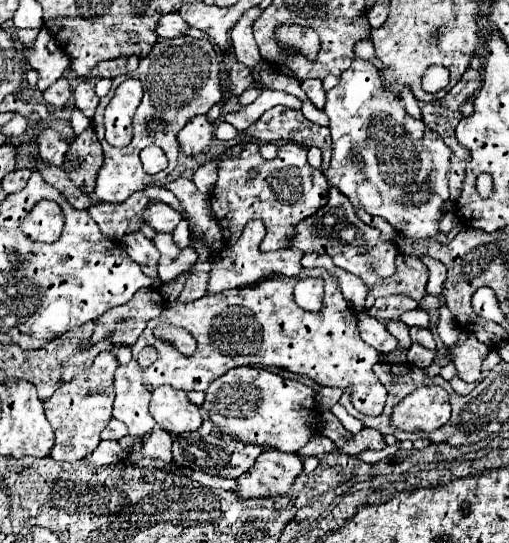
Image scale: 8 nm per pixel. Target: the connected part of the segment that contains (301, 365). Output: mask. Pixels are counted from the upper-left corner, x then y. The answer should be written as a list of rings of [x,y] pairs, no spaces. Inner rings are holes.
[[[302,269],[302,275],[298,275],[298,279],[296,277],[284,277],[284,275],[280,275],[280,279],[274,279],[274,281],[264,281],[264,283],[258,283],[258,285],[248,285],[248,287],[238,287],[238,289],[230,289],[230,291],[222,291],[222,293],[218,293],[218,295],[204,295],[204,297],[200,297],[200,299],[196,299],[196,301],[192,301],[192,303],[178,303],[178,301],[172,301],[172,303],[168,303],[166,305],[166,311],[162,311],[162,315],[158,317],[158,319],[152,319],[148,325],[146,325],[146,329],[144,329],[144,333],[138,337],[138,341],[134,343],[134,347],[132,347],[132,361],[128,363],[128,365],[124,365],[124,367],[118,367],[118,371],[116,371],[116,377],[114,377],[114,389],[116,389],[116,401],[114,401],[114,417],[118,419],[118,421],[122,421],[126,427],[128,427],[128,433],[130,435],[136,435],[136,437],[144,437],[144,435],[148,435],[152,429],[154,429],[154,419],[150,419],[150,413],[148,413],[148,403],[150,403],[150,395],[152,395],[152,391],[156,389],[156,387],[160,387],[160,385],[170,385],[170,387],[176,387],[176,389],[182,389],[182,391],[206,391],[208,389],[208,385],[216,379],[216,377],[220,377],[220,375],[224,375],[228,369],[232,369],[232,367],[242,367],[242,365],[264,365],[264,367],[282,367],[282,369],[288,369],[288,371],[292,371],[292,373],[300,373],[300,375],[306,375],[306,377],[310,377],[312,381],[316,381],[316,383],[320,383],[320,385],[330,385],[330,387],[342,387],[342,389],[348,389],[348,387],[352,387],[352,403],[354,403],[354,407],[358,409],[358,411],[362,411],[362,413],[366,413],[366,415],[380,415],[382,413],[382,407],[384,407],[384,403],[386,403],[386,389],[382,387],[382,383],[378,381],[378,377],[374,375],[374,371],[372,371],[372,367],[378,363],[378,351],[374,351],[372,347],[368,347],[366,343],[362,343],[362,339],[360,339],[360,335],[358,335],[358,329],[354,327],[354,311],[350,309],[350,305],[344,301],[344,297],[342,297],[342,293],[338,291],[338,283],[336,283],[336,279],[328,273],[328,271],[324,271],[324,269]],[[308,277],[322,277],[324,279],[324,303],[322,303],[322,309],[320,309],[320,313],[308,313],[308,311],[304,311],[302,307],[298,307],[296,305],[296,301],[294,301],[294,295],[292,295],[292,289],[294,289],[294,285],[296,285],[296,281],[298,279],[308,279]],[[156,325],[174,325],[174,327],[184,327],[194,339],[196,339],[196,343],[198,343],[198,347],[196,347],[196,351],[194,351],[194,355],[190,355],[190,357],[186,357],[186,355],[182,355],[180,351],[176,351],[170,343],[166,343],[166,341],[160,341],[160,339],[156,339],[154,337],[154,327]],[[146,345],[154,345],[156,349],[158,349],[158,353],[160,353],[160,357],[158,357],[158,361],[156,363],[152,363],[148,369],[138,369],[138,351],[140,351],[140,347],[146,347]]]

